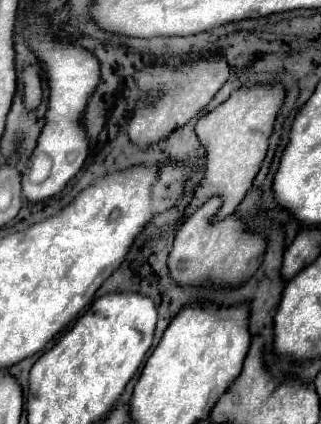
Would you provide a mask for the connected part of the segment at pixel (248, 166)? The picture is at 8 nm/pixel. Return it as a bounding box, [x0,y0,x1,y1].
[181,86,283,222]

